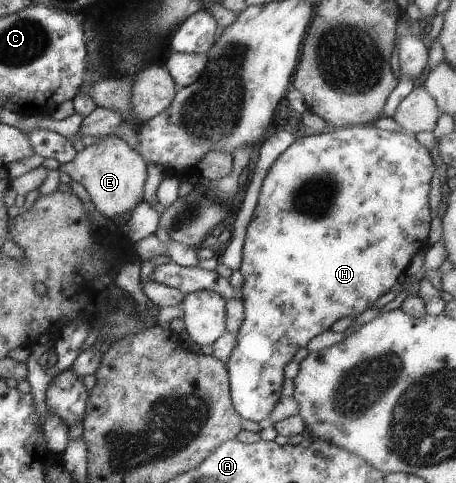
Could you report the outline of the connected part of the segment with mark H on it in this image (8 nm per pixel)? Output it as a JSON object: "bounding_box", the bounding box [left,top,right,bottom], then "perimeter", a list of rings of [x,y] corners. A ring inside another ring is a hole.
{"bounding_box":[226,125,434,421],"perimeter":[[[346,125],[337,127],[329,133],[298,137],[273,161],[269,166],[259,188],[257,205],[251,215],[251,221],[245,230],[245,239],[241,245],[241,265],[239,273],[243,275],[241,286],[241,301],[243,304],[243,321],[239,331],[235,334],[237,345],[231,351],[226,361],[227,379],[230,389],[230,399],[234,411],[242,419],[263,421],[273,411],[275,403],[281,397],[281,384],[283,383],[283,367],[291,361],[293,355],[315,335],[329,330],[329,327],[341,317],[355,317],[373,305],[377,297],[383,295],[397,281],[397,277],[405,274],[411,259],[427,245],[427,231],[431,219],[429,209],[429,181],[433,174],[434,165],[429,156],[429,151],[415,139],[415,134],[402,133],[401,131],[386,131],[373,125]]]}

